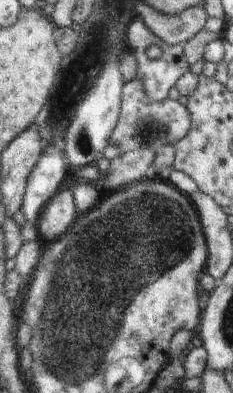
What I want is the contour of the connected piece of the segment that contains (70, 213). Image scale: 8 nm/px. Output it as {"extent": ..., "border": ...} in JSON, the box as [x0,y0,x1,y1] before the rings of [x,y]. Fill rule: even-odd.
{"extent":[37,188,78,240],"border":[[[65,188],[62,192],[57,192],[45,207],[37,226],[48,240],[56,240],[58,236],[68,232],[76,218],[78,207],[75,192]]]}

